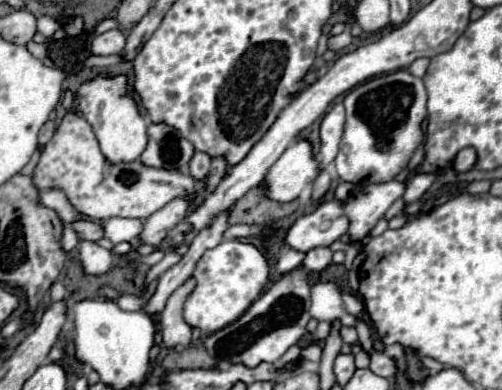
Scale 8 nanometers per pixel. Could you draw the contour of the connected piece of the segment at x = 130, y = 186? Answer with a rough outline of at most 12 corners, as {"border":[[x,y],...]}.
{"border":[[73,111],[31,179],[91,221],[193,197],[185,171],[111,163]]}

